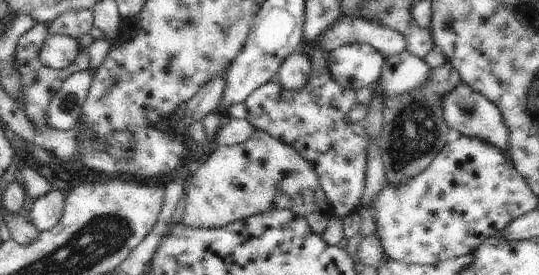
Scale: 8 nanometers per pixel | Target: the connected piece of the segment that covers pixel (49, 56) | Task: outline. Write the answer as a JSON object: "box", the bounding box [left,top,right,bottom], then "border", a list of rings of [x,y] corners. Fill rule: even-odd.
{"box":[40,35,80,69],"border":[[[49,35],[40,48],[40,61],[52,69],[67,68],[80,51],[80,41],[71,35]]]}

